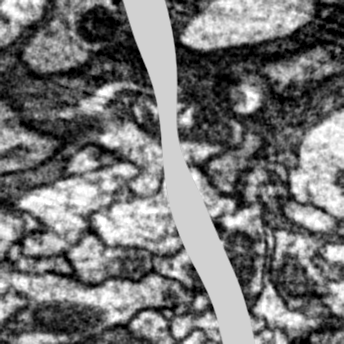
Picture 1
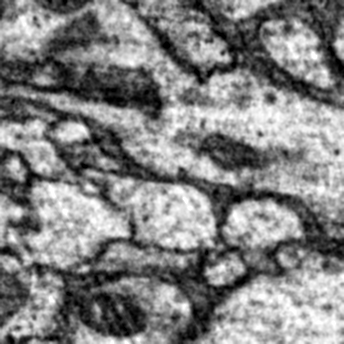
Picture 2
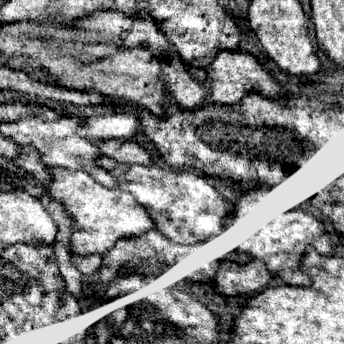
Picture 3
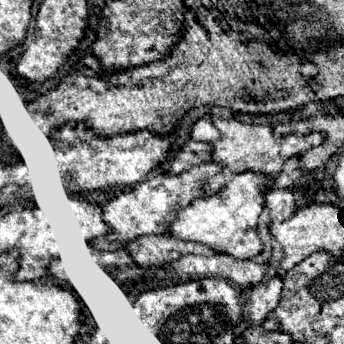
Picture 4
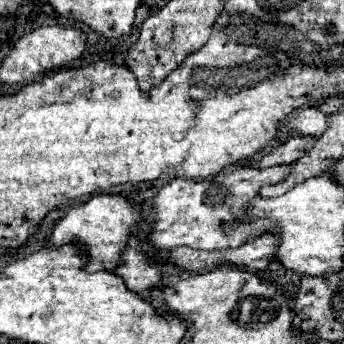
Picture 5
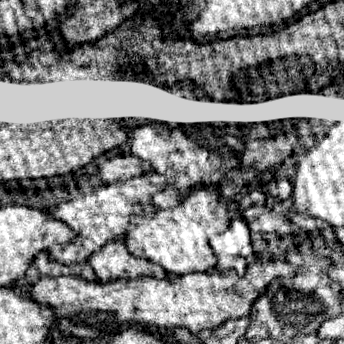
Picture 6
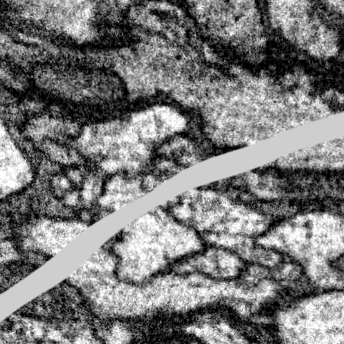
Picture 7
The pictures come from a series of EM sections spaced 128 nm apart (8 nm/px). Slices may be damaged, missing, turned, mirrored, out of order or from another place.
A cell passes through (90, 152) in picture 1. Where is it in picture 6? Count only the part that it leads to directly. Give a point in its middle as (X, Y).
(114, 170)

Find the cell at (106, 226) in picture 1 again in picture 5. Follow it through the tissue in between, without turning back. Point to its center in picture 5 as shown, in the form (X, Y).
(311, 219)

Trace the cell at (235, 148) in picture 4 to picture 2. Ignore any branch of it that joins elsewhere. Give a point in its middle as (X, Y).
(29, 138)

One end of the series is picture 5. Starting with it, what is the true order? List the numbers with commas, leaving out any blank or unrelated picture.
5, 2, 3, 4, 7, 6, 1

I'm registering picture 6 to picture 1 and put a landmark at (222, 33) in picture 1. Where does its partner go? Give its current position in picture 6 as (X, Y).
(212, 14)

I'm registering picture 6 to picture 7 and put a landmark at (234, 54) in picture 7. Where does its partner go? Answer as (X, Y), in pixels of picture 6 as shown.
(109, 41)

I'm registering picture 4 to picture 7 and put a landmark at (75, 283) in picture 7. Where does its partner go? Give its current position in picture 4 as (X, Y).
(283, 265)

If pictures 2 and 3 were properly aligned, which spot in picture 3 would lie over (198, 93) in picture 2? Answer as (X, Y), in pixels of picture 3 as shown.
(189, 79)

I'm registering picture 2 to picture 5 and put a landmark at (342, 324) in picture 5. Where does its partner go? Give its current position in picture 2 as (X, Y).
(1, 324)

